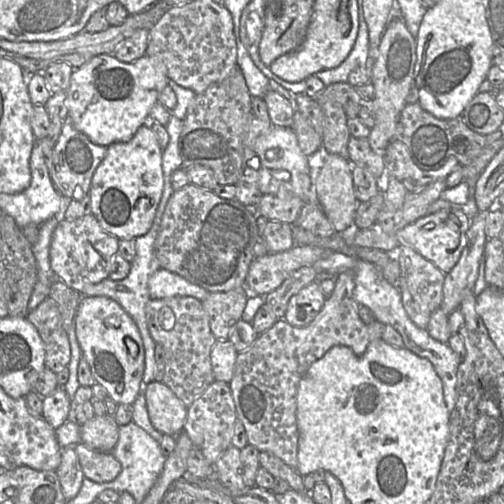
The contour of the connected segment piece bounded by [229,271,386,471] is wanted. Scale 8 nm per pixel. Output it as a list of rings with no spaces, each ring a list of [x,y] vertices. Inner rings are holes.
[[[351,271],[340,273],[335,278],[335,288],[314,321],[304,327],[291,326],[283,318],[279,319],[269,330],[259,334],[253,345],[237,355],[233,378],[229,382],[237,418],[243,423],[248,444],[255,446],[260,452],[269,451],[280,458],[286,465],[296,469],[298,465],[298,427],[297,427],[297,395],[298,386],[309,367],[322,358],[328,350],[335,346],[346,346],[354,354],[361,356],[369,344],[382,339],[385,326],[378,320],[370,324],[362,321],[359,315],[360,305],[354,298],[355,280]]]

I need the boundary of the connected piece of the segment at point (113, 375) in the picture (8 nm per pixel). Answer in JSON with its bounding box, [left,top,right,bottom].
[75,296,145,404]

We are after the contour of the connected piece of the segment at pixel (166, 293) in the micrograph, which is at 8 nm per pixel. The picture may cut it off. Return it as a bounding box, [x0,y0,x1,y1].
[148,267,210,301]

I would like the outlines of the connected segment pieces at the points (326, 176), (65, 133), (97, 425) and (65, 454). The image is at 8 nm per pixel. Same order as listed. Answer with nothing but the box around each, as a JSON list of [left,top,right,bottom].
[[315,153,359,232],[53,117,106,198],[80,413,119,452],[56,447,85,501]]

